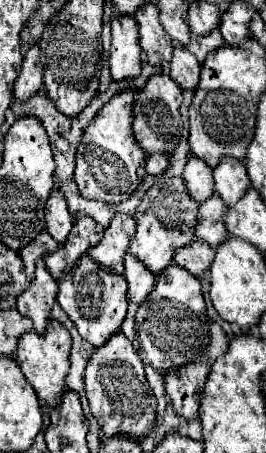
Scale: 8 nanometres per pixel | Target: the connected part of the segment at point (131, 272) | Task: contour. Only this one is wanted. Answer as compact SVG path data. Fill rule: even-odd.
M129 254L125 256L125 280L129 284L127 298L135 304L141 304L141 300L145 300L145 296L155 286L155 276L139 260L133 260L133 256Z

